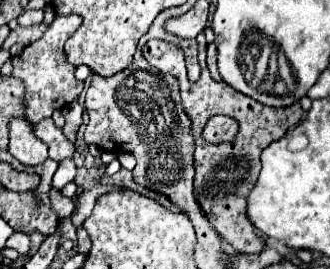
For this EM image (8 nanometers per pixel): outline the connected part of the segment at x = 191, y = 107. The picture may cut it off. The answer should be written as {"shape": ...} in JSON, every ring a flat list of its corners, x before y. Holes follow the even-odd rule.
{"shape":[[205,33,197,35,199,45,199,63,201,63,201,79,191,83,185,77,185,59,183,51,179,47,169,45,167,41,149,39,143,47,143,57,149,65,157,67,163,73,171,73,177,77,181,85,181,99,187,115,193,121,193,137,195,137,195,181,193,191,199,207,203,209,209,223,215,227,215,231,239,253,259,253,265,243,261,237,257,237,255,227,249,223,245,211,247,211,247,195,251,193,259,171,261,171,261,151,271,145,273,141,281,139,291,127,299,125,303,121,303,109,299,103,293,103,291,107,267,107,257,103,255,99,235,91,227,83,215,83,207,71,205,65],[213,115,228,115,239,123,239,131,233,139,233,143,219,143,213,147,207,147,207,141,203,139,203,127,207,119]]}

